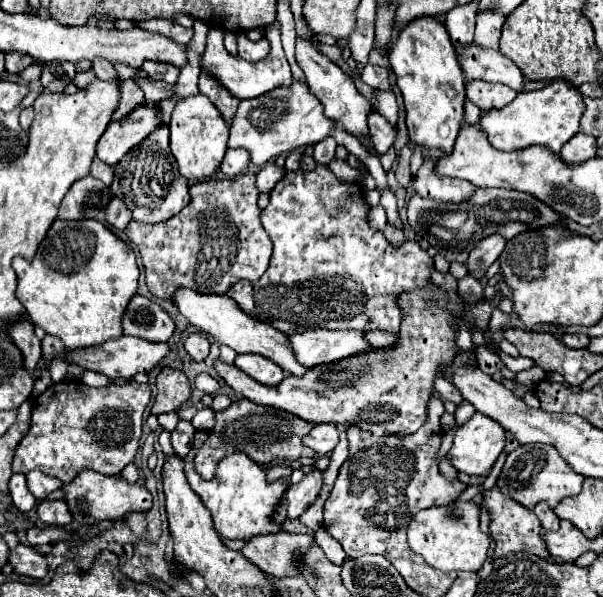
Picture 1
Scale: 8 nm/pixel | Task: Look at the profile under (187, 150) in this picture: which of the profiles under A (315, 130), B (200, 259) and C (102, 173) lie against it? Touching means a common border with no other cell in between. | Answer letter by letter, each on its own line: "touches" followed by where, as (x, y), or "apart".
A: touches (228, 136)
B: touches (202, 180)
C: apart

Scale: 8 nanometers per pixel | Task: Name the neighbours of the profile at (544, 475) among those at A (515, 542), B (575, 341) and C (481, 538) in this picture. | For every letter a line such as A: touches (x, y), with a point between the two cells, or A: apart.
A: touches (513, 498)
B: apart
C: apart

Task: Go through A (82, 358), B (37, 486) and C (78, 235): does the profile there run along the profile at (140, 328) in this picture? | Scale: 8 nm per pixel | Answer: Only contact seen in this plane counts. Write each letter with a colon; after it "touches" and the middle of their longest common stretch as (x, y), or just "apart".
A: touches (145, 338)
B: apart
C: touches (125, 312)

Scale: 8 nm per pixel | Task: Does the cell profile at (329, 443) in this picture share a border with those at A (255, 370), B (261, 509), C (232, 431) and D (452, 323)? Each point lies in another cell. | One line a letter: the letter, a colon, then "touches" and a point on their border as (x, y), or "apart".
A: apart
B: apart
C: touches (303, 436)
D: touches (325, 423)

